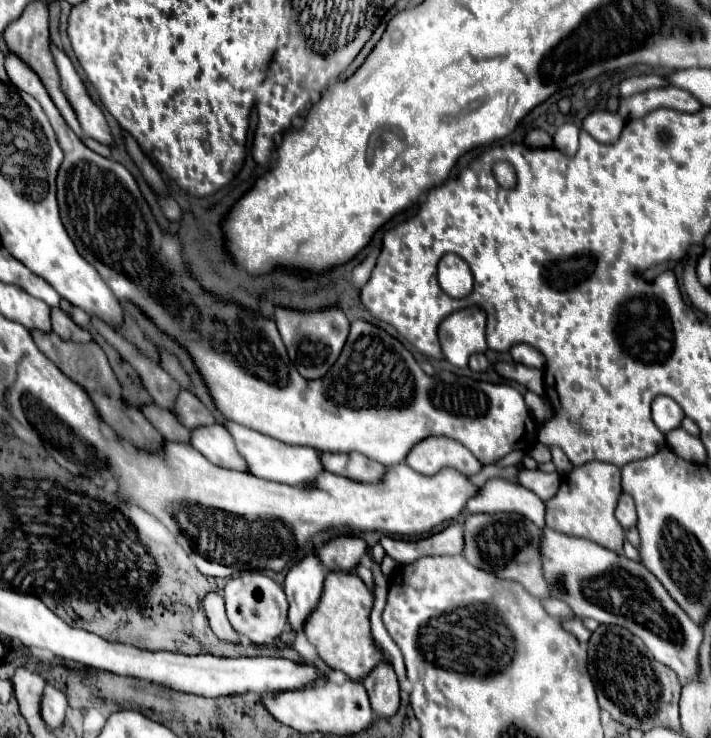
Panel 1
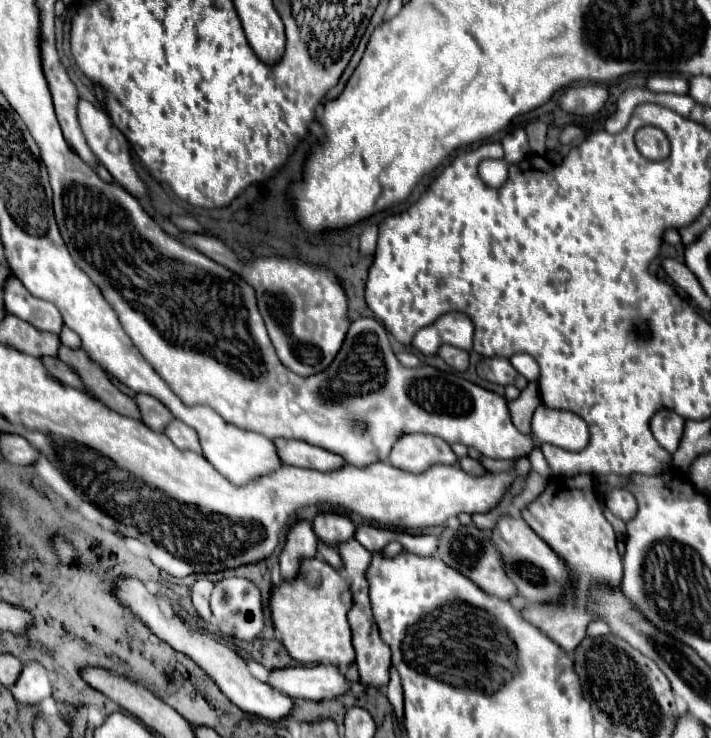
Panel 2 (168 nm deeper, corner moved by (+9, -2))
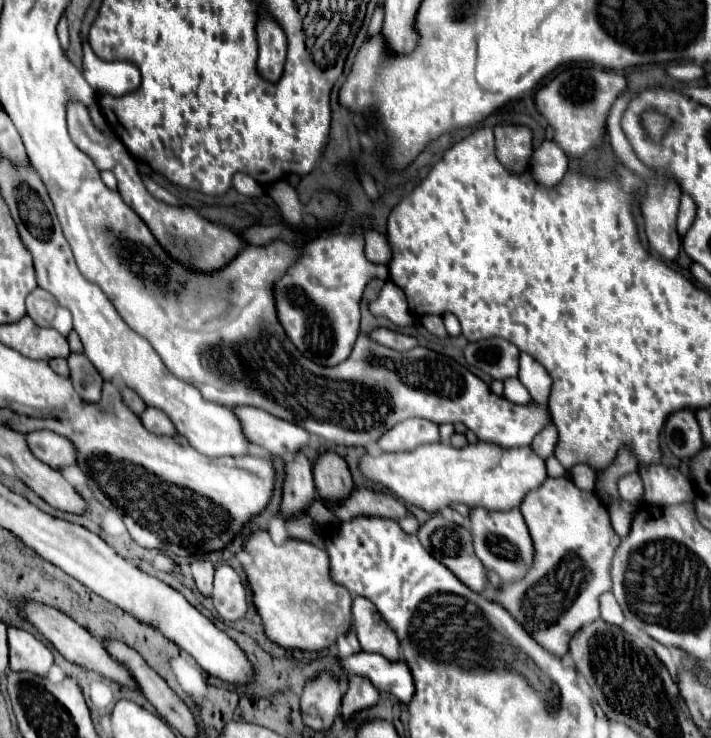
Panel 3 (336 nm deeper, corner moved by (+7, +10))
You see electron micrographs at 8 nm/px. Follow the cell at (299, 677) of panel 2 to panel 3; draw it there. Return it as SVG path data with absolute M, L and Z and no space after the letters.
M358 652L348 658L340 658L340 668L348 676L364 676L368 678L378 690L390 692L402 702L410 702L414 694L414 682L412 674L406 666L406 662L388 662L380 654L370 652Z

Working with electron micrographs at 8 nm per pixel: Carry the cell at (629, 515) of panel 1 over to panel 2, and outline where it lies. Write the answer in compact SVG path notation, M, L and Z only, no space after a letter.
M610 490L606 496L604 496L604 502L606 506L612 510L614 516L618 516L620 520L628 522L636 516L638 512L638 504L636 504L636 498L632 492L628 490Z

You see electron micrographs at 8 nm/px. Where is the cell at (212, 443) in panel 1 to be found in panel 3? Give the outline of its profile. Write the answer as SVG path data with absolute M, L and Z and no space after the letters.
M146 408L140 414L142 424L156 434L164 434L164 436L176 436L176 428L172 424L172 420L168 420L166 412L160 412L160 408Z

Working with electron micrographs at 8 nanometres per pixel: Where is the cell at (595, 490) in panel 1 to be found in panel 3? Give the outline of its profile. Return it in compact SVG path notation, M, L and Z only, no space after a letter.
M546 478L544 484L528 492L520 504L520 512L528 524L536 548L536 560L524 580L504 584L494 598L502 604L546 650L556 656L568 654L568 642L578 628L600 618L600 596L610 592L610 568L620 538L612 528L608 508L594 492L580 490L570 478Z

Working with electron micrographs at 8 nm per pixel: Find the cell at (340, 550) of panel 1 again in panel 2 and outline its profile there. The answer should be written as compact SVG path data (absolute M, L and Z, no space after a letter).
M320 512L312 520L314 532L320 540L324 540L330 546L336 546L338 542L346 542L354 536L356 526L348 516L334 514L334 512Z

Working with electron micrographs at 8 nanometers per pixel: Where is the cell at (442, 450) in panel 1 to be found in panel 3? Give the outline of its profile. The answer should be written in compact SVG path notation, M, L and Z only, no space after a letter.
M408 418L388 430L378 440L378 446L382 452L410 452L422 444L434 442L440 442L438 424L424 418Z

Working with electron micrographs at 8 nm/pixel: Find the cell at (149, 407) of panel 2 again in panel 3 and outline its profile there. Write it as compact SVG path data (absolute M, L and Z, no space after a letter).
M122 388L122 396L124 396L124 402L136 412L136 414L140 414L140 412L144 412L144 408L146 408L146 404L144 404L144 400L140 400L140 396L136 396L136 392L134 390L130 390L130 388Z

